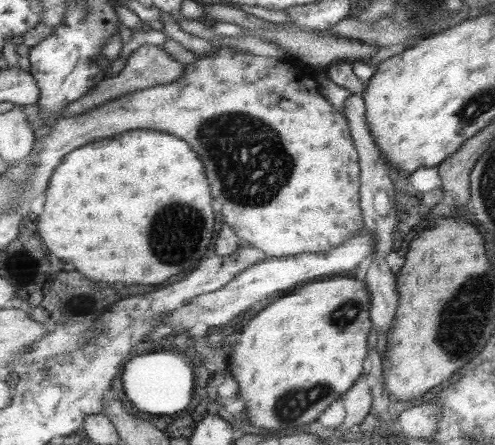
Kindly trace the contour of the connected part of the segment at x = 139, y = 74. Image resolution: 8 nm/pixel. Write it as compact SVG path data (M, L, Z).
M144 44L131 53L125 67L118 74L101 81L91 93L85 94L85 96L81 97L78 101L73 102L71 106L68 106L67 110L64 110L63 118L89 112L89 110L96 108L97 105L101 106L105 102L108 103L109 100L115 100L115 98L119 98L119 96L125 94L161 86L162 84L171 83L173 81L177 82L185 73L186 64L181 64L181 62L174 60L171 57L171 52L164 46Z

